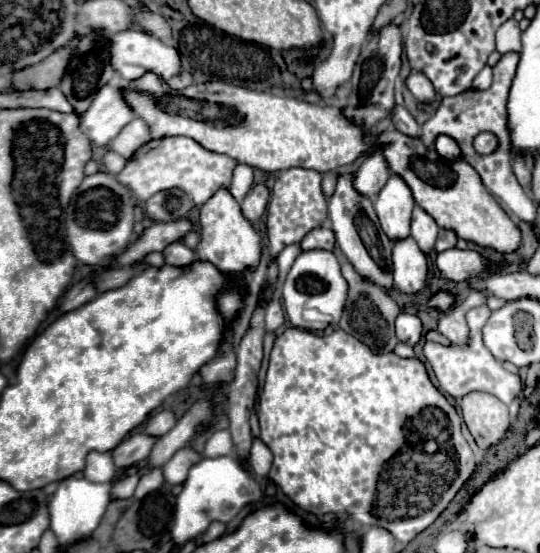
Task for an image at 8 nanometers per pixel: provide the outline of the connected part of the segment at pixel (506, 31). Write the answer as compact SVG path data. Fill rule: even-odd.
M507 19L497 31L497 51L499 53L519 51L519 37L521 37L519 23L515 19Z

